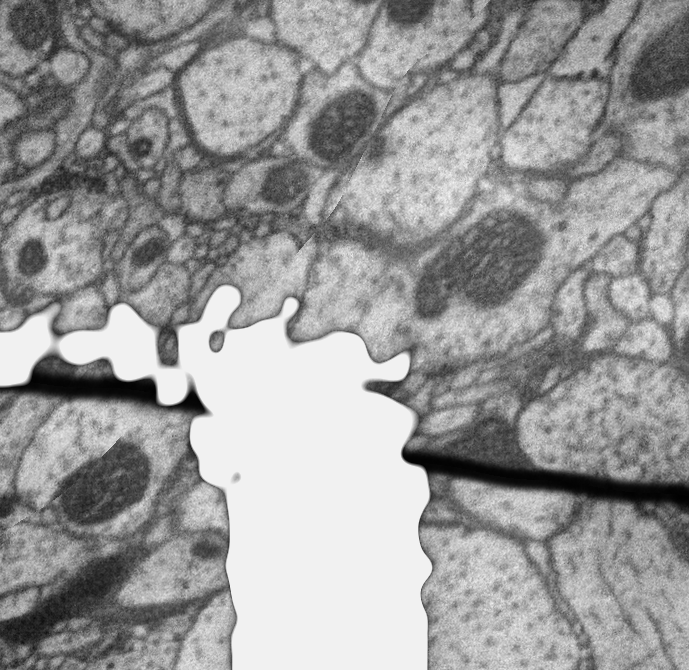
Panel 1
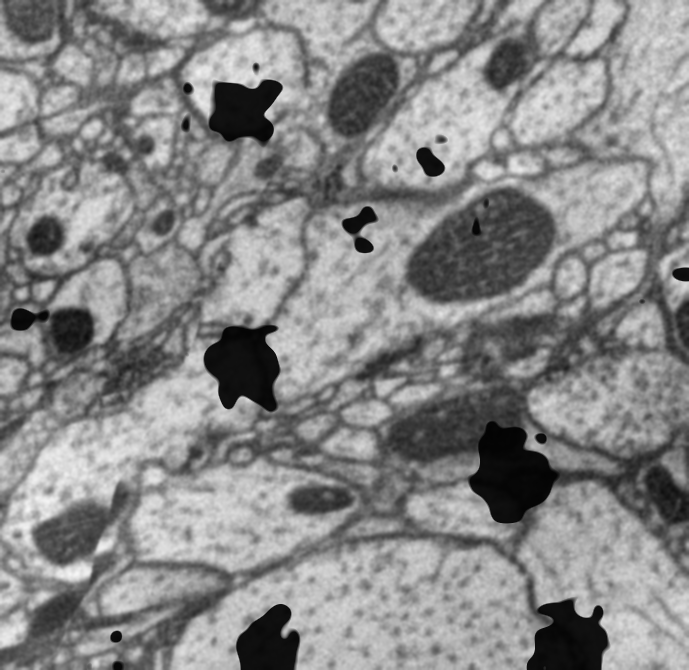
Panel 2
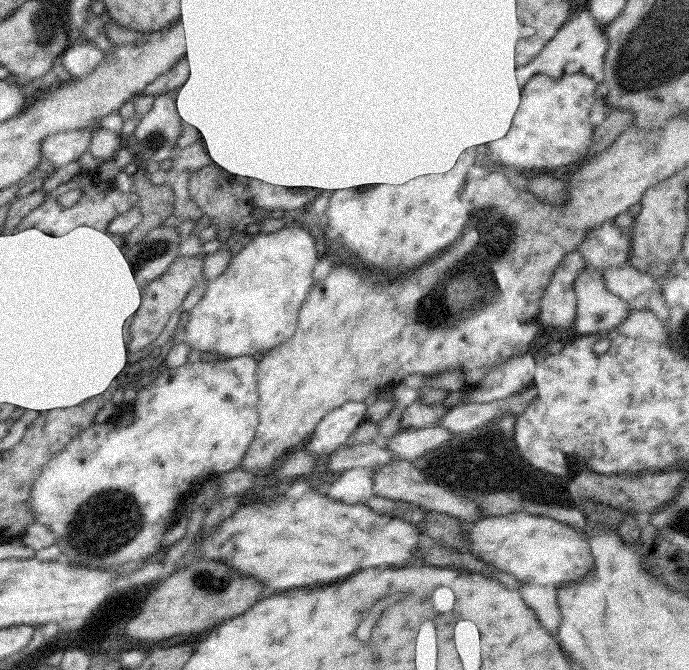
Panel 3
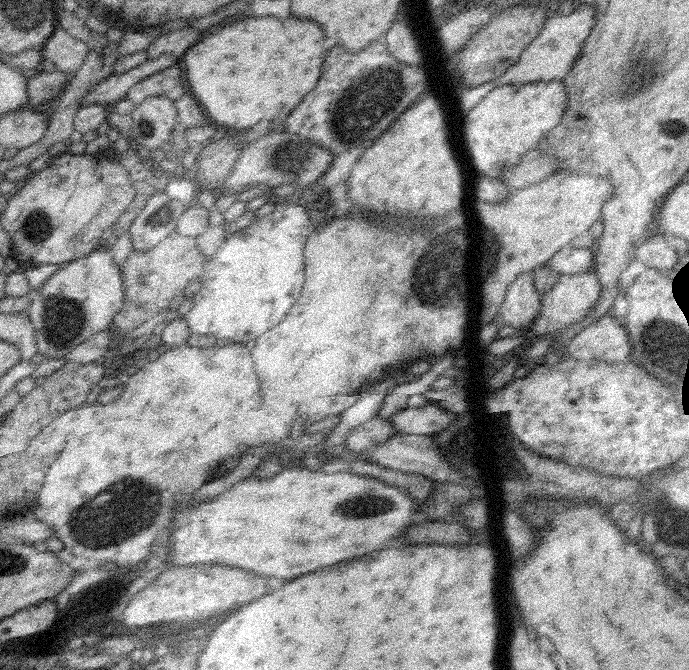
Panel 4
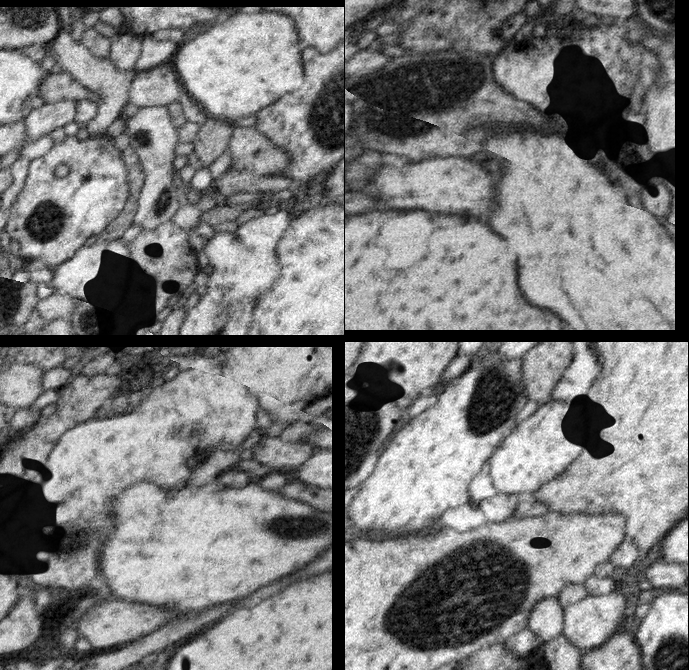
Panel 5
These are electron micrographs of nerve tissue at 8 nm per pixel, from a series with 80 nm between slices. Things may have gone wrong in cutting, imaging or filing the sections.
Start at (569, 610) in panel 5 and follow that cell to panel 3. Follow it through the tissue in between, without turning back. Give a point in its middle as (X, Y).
(635, 287)

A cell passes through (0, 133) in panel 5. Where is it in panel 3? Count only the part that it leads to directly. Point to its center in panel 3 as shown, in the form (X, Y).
(68, 147)

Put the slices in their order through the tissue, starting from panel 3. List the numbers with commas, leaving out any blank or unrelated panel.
3, 1, 4, 2, 5

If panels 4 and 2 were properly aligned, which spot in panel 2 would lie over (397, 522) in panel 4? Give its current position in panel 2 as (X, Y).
(362, 515)

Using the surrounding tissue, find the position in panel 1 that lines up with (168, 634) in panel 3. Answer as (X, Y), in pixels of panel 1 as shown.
(171, 600)

